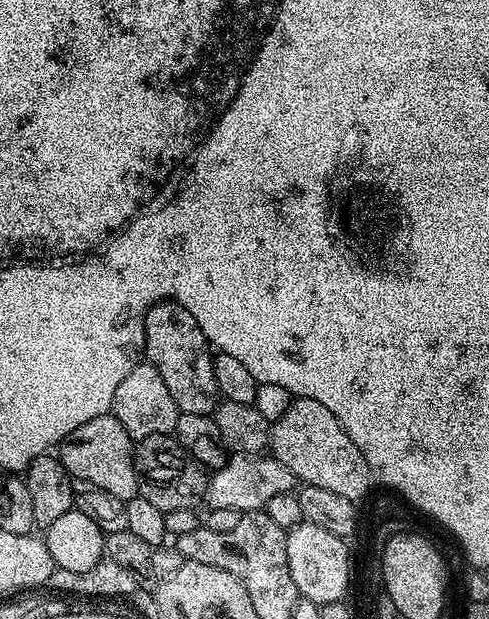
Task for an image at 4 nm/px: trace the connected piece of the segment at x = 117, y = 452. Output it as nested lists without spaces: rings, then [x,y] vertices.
[[[106,414],[99,418],[91,418],[91,422],[79,426],[79,430],[69,433],[59,445],[59,459],[70,476],[78,481],[86,480],[84,483],[88,487],[107,490],[107,494],[115,494],[115,498],[128,502],[132,496],[138,495],[137,471],[133,461],[134,447],[135,441],[127,434],[127,430],[123,430],[123,422],[119,422],[119,418],[115,418],[112,414]]]

